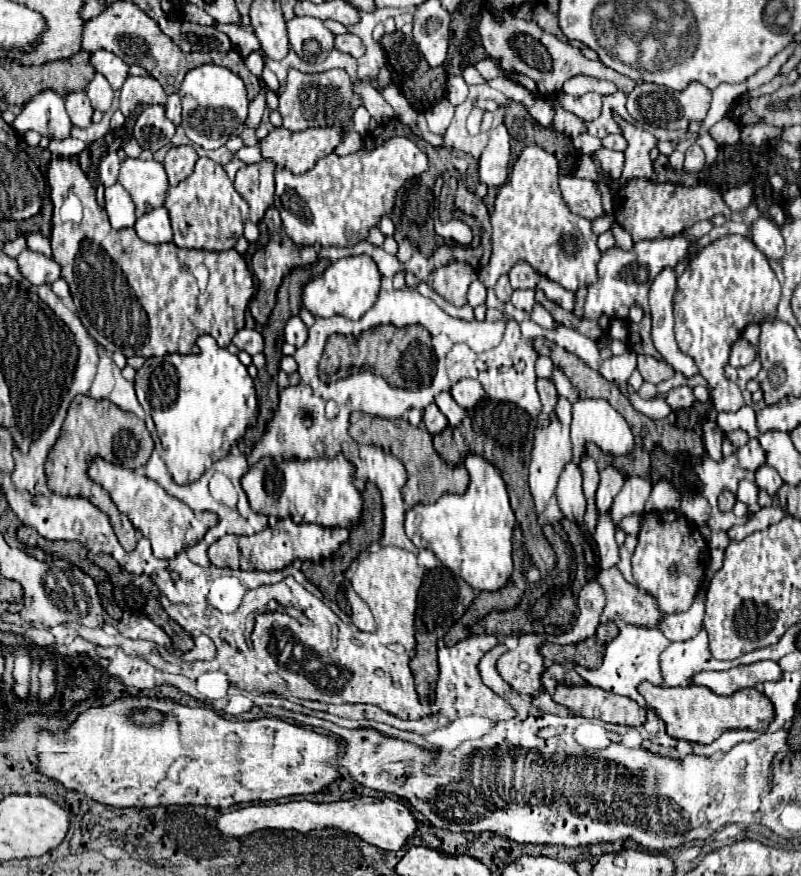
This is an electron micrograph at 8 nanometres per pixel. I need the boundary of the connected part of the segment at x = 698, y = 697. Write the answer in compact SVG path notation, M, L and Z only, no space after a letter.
M641 683L639 693L645 697L647 705L665 721L667 733L675 739L691 741L691 743L713 743L723 731L729 729L757 729L765 731L767 725L773 721L773 705L771 701L755 691L755 689L739 689L733 695L719 697L711 693L707 687L665 687L665 685L651 685Z

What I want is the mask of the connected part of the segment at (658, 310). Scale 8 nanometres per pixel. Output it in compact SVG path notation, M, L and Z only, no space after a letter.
M663 269L651 285L649 305L653 317L653 343L665 363L669 363L677 373L683 373L687 379L697 375L699 369L695 361L685 355L673 335L673 293L677 289L677 279L673 269Z

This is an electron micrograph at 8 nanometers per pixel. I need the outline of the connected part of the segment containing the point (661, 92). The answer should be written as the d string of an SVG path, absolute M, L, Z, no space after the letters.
M639 81L627 95L627 111L639 123L649 123L663 129L687 129L693 121L703 121L711 103L711 91L701 83L691 83L683 93L673 89Z

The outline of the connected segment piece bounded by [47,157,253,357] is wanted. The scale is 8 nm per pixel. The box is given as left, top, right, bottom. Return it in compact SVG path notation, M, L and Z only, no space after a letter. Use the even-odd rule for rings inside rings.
M55 157L49 163L47 181L53 201L53 259L61 265L61 277L71 289L77 317L99 345L121 351L125 357L151 357L197 353L195 341L205 333L215 337L219 347L231 343L233 333L245 323L245 309L253 295L253 277L235 249L215 253L181 249L175 243L151 245L141 241L135 229L113 229L75 159ZM197 265L209 269L205 287L199 287L193 277Z

